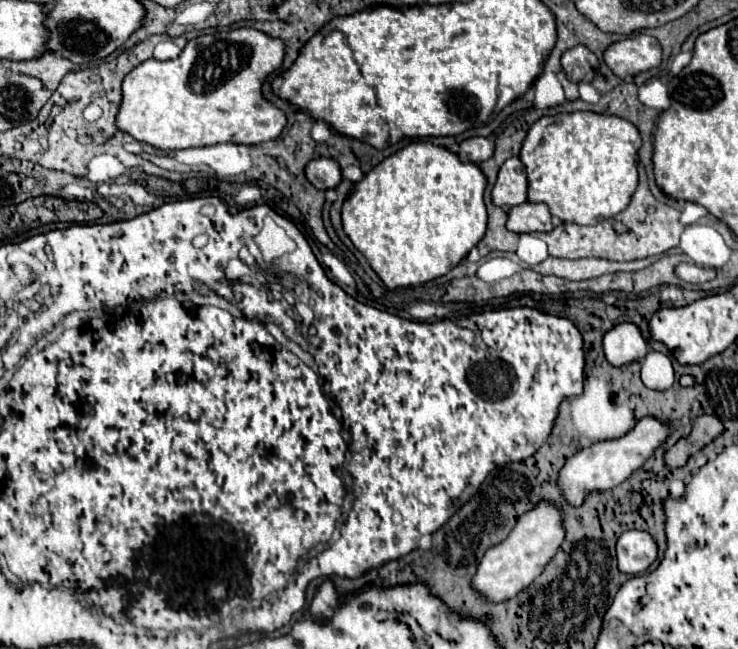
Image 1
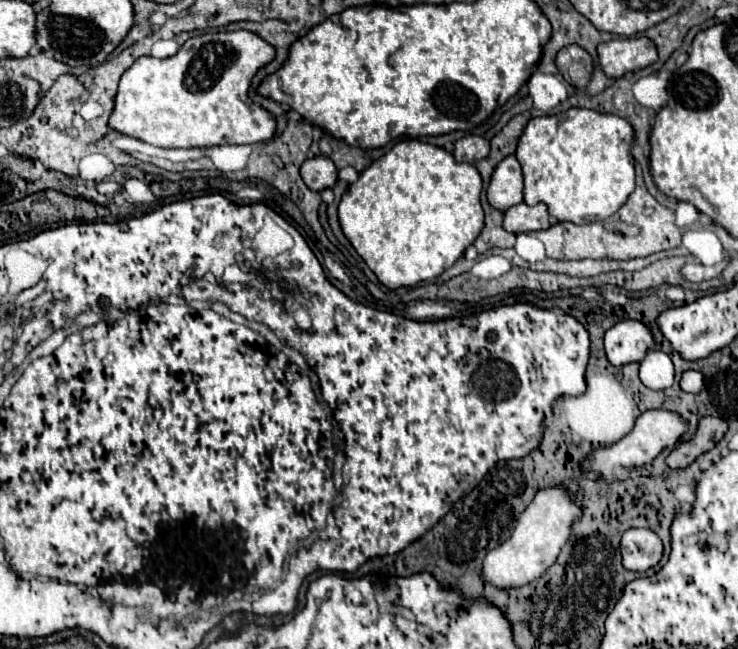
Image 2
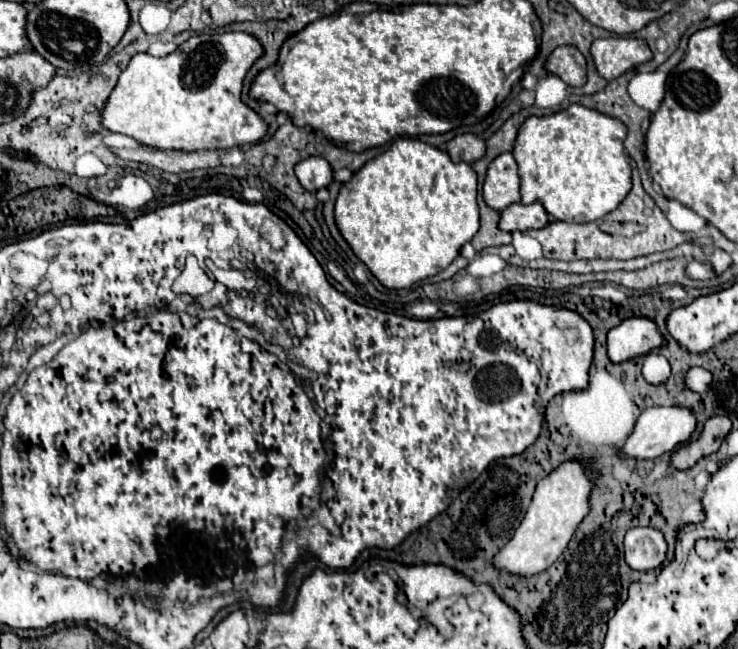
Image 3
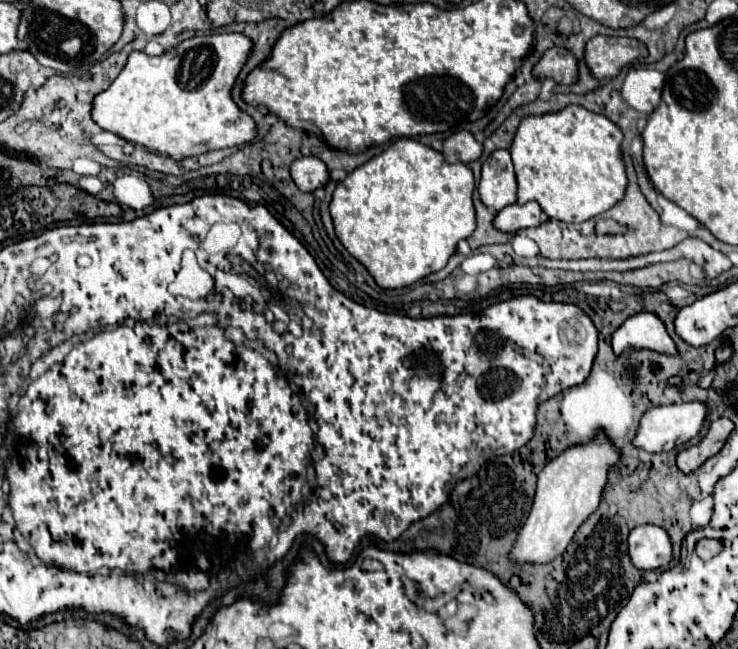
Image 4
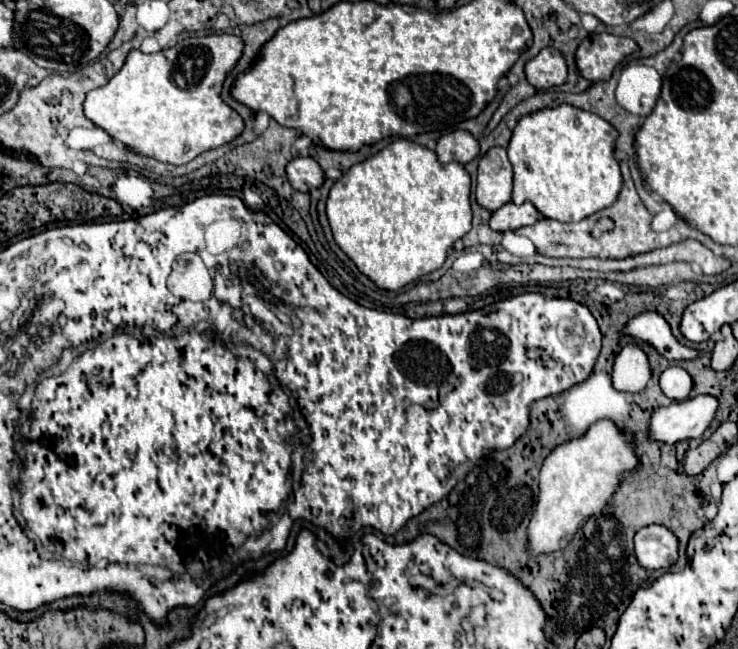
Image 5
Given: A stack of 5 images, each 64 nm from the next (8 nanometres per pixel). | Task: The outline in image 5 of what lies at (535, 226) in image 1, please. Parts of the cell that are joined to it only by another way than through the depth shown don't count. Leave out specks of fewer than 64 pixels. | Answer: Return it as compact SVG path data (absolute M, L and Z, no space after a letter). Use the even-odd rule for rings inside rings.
M508 202L502 208L498 208L496 212L492 212L490 228L498 230L498 232L506 232L506 230L530 226L536 220L540 220L540 212L530 202L524 202L520 206L516 206L514 202Z

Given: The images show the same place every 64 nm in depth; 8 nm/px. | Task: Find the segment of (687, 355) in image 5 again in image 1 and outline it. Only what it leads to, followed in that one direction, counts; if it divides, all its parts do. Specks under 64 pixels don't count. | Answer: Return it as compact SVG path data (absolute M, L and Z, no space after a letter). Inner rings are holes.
M632 322L616 324L604 334L604 354L612 366L638 362L648 352L648 344L640 328Z

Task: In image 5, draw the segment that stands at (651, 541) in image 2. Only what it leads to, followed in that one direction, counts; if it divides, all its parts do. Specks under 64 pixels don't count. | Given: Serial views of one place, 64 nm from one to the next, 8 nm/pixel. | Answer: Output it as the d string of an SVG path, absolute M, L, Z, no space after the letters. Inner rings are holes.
M646 526L634 536L634 552L644 568L666 570L678 562L678 538L666 526Z

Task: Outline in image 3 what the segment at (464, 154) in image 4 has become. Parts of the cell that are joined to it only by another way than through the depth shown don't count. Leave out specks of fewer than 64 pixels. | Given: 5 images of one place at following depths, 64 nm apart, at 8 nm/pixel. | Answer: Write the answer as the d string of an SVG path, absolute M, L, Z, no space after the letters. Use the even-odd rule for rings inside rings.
M464 132L464 134L458 134L454 136L448 146L446 146L446 152L448 156L454 160L454 162L466 162L466 164L472 164L476 160L480 160L486 152L486 146L484 146L484 140L476 138L474 134L470 132Z

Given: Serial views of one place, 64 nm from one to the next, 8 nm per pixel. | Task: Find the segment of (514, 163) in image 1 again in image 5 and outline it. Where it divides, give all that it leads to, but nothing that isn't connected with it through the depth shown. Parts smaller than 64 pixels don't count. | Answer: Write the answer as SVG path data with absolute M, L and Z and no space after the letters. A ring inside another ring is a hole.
M500 146L490 148L478 164L476 202L490 212L510 202L512 192L512 166L506 158L506 150Z

